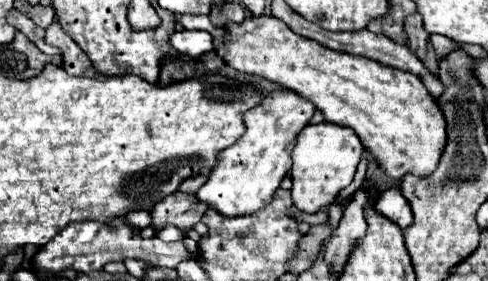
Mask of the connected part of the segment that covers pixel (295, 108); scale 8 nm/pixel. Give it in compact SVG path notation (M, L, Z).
M290 90L274 92L262 100L260 106L246 112L246 134L230 148L218 154L218 164L212 168L208 182L196 192L196 198L222 216L248 216L266 208L280 188L282 178L292 166L292 148L300 130L310 122L314 104Z

